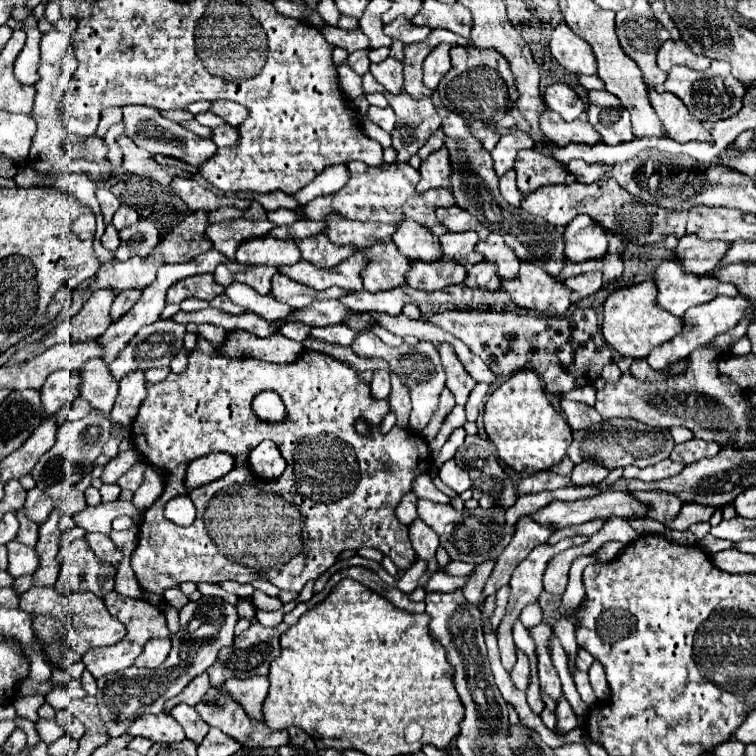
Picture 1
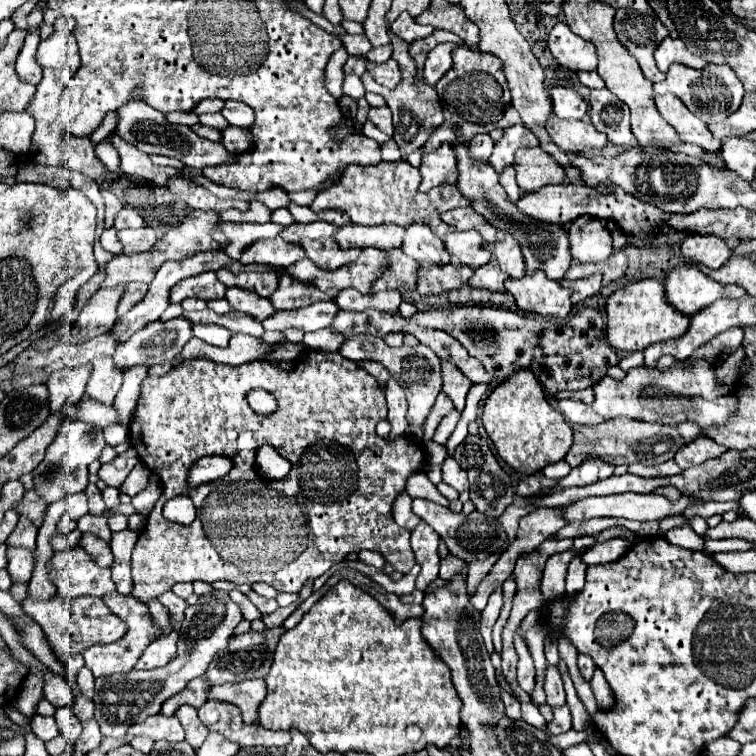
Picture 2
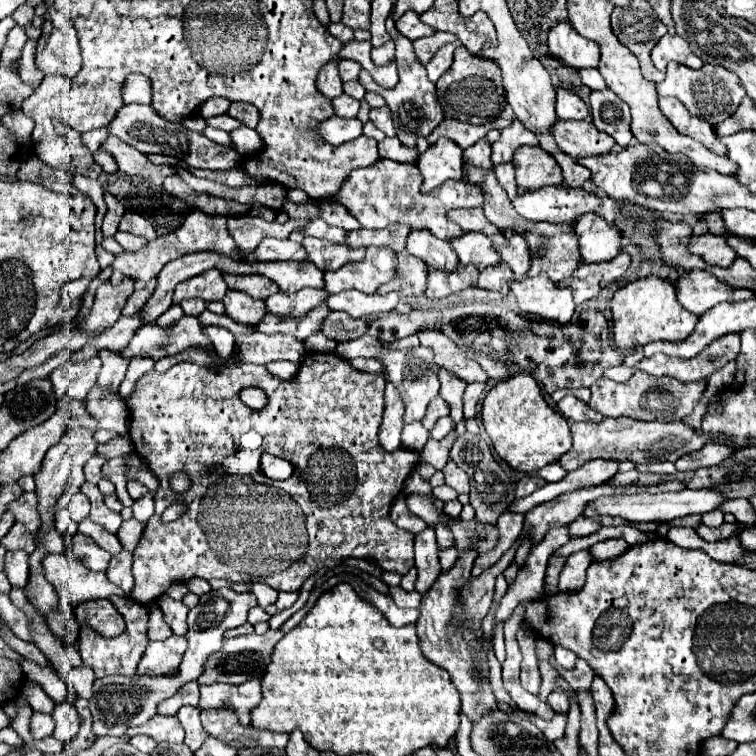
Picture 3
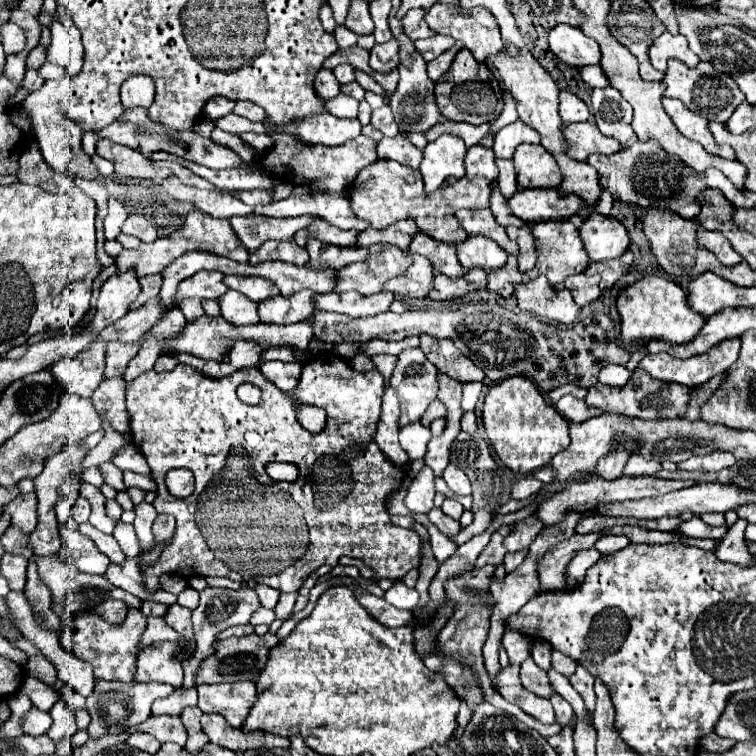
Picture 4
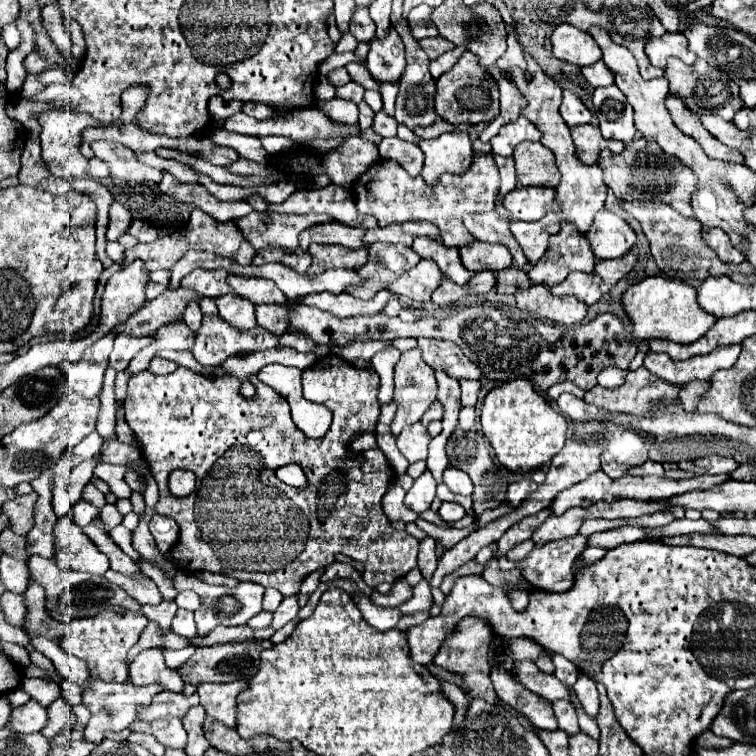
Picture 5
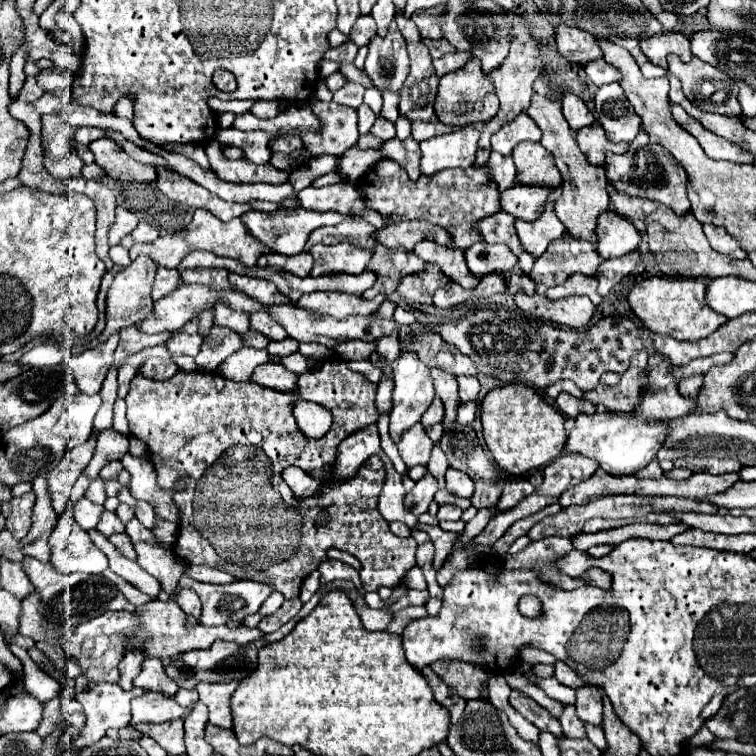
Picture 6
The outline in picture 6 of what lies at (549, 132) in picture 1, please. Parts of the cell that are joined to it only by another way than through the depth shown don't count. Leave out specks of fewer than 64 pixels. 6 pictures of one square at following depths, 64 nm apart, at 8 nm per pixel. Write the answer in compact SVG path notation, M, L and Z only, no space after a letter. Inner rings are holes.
M586 126L586 128L578 130L576 132L576 142L578 142L582 154L586 156L586 160L592 162L592 164L604 164L604 154L608 150L612 150L616 154L624 154L626 148L628 148L628 144L622 144L622 142L614 144L614 142L606 140L606 134L602 132L600 126L598 128L596 126Z

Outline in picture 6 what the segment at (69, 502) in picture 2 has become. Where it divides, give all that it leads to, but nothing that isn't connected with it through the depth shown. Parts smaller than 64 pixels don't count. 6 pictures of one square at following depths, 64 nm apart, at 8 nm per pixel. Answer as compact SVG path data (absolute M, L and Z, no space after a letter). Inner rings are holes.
M82 498L82 500L78 500L78 502L74 504L76 522L78 522L84 530L90 530L90 528L94 528L94 526L98 524L102 510L104 510L102 506L92 504L92 502L90 502L90 500L86 500L86 498Z

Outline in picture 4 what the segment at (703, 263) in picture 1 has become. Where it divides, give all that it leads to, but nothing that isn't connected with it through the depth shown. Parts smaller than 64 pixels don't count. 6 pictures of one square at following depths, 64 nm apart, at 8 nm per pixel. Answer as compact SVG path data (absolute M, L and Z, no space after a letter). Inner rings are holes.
M700 228L698 230L698 246L710 250L724 266L734 266L742 260L742 256L738 256L734 252L734 248L730 246L730 242L718 232L708 232L708 230Z

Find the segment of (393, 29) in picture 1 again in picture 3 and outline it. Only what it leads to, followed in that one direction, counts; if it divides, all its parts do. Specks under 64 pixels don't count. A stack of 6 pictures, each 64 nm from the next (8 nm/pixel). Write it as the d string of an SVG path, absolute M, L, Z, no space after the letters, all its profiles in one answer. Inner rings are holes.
M404 12L396 20L396 28L408 40L418 40L418 38L424 38L424 36L432 36L434 34L434 28L426 26L424 22L420 22L418 14L414 14L414 12Z

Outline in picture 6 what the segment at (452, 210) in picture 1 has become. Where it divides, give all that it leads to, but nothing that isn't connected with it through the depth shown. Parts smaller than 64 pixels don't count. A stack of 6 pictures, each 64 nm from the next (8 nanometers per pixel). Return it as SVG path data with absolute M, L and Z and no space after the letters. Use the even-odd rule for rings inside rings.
M496 212L494 216L488 216L486 220L478 220L474 224L474 228L482 234L484 242L488 244L506 244L518 258L518 266L522 272L530 272L534 256L530 256L522 244L518 242L518 236L514 232L514 216L506 214L506 212Z

